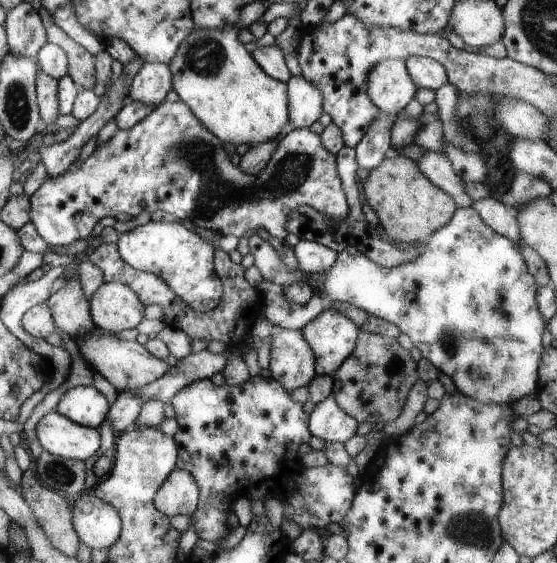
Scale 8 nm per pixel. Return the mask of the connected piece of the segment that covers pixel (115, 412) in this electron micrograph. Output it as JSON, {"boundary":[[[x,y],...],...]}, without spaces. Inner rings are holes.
{"boundary":[[[124,391],[110,406],[105,419],[112,424],[114,432],[124,433],[133,430],[144,402],[133,393]]]}

